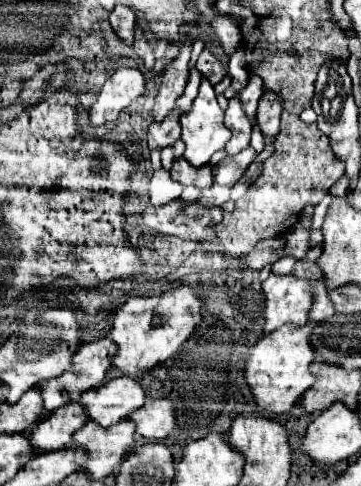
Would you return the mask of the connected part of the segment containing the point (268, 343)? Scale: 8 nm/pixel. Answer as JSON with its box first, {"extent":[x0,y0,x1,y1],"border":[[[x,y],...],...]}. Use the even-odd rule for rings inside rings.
{"extent":[243,324,315,414],"border":[[[305,324],[301,328],[277,328],[271,334],[265,334],[251,348],[251,354],[245,362],[243,374],[245,384],[251,388],[253,402],[265,408],[271,414],[289,412],[301,394],[315,382],[309,372],[309,364],[315,360],[315,350],[311,348],[311,332],[315,324]]]}

